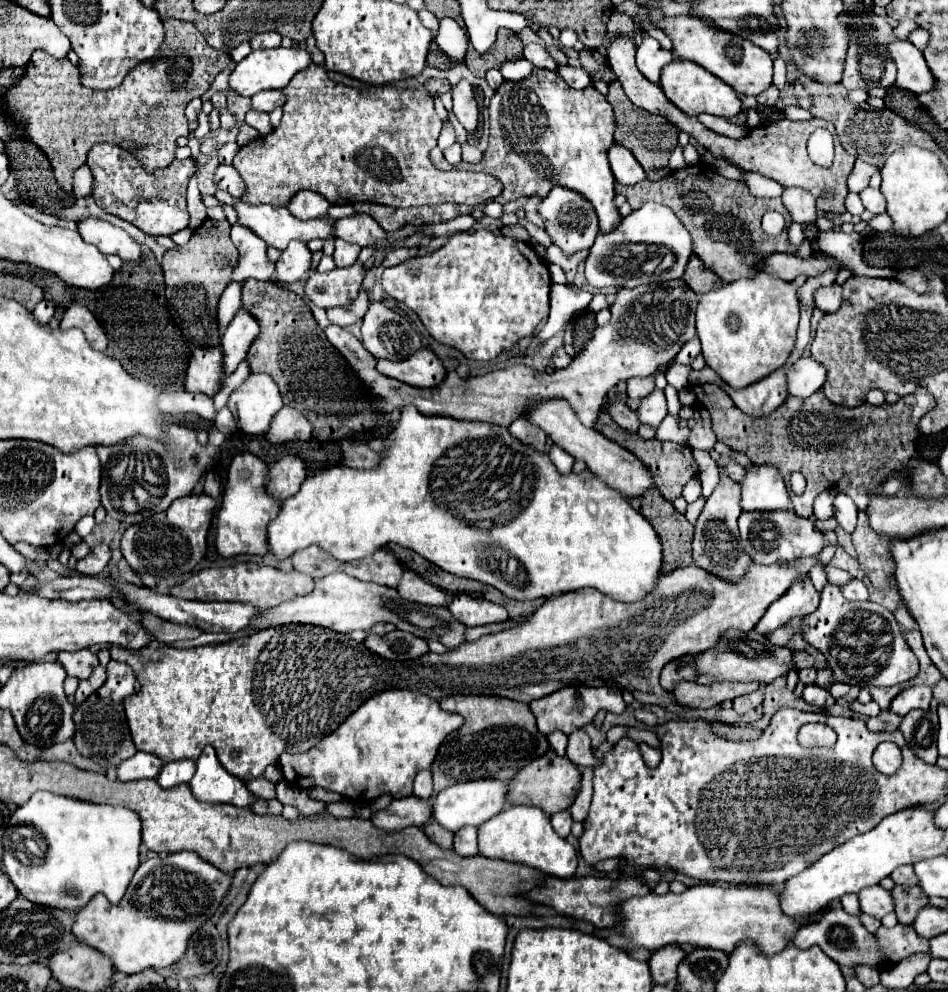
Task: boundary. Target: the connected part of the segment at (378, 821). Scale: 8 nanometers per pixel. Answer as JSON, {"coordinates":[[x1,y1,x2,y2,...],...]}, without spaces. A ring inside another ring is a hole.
{"coordinates":[[415,796,393,800,389,808,377,810,371,822,385,832,403,830,407,826,423,826,431,818,431,804,417,800]]}

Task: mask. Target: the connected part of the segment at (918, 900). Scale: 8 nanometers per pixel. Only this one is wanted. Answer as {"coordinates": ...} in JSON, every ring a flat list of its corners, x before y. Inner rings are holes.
{"coordinates":[[895,886,891,890,893,900,895,900,895,914,899,924,911,924,921,908,929,904,927,896,917,886]]}

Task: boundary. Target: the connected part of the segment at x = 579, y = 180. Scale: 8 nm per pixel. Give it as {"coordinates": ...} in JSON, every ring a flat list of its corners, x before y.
{"coordinates":[[537,70,533,76,519,82,505,80,491,98,489,124,489,148,483,152,483,160,479,164,461,162,455,168,495,176,503,184,503,192,495,198,499,204,513,202,521,196,545,198,547,192,551,192,551,188,559,184,563,188,579,192,587,202,591,202,599,218,599,234,607,234,617,228,617,224,621,222,621,214,613,204,615,176,607,162,607,150,615,144,615,116,611,104,593,86,573,90,557,72,549,70]]}

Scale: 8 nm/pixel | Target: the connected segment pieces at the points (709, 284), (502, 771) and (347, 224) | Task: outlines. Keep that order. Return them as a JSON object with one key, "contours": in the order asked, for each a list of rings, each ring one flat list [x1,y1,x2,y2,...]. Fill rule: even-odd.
{"contours":[[[691,256,689,264,685,268,683,280,689,284,689,288,695,294,705,294,709,290,715,290,715,288,725,286,725,282,719,276,715,276,715,272,711,272,697,256]],[[445,696,439,704,447,712,461,714,465,722,445,738,431,766,435,792,469,780,495,778,507,784,523,766,549,750,547,738,535,726,531,708,523,702,497,696]],[[353,214,349,218,337,220,333,224,333,232,337,238,359,246,373,246,375,242,385,238,383,228,379,228,377,220,367,214]]]}

